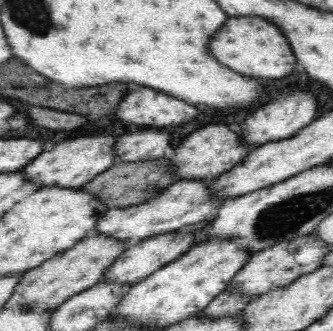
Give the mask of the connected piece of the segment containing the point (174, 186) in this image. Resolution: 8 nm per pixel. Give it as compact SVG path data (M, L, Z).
M174 181L166 186L158 196L136 205L124 208L108 209L102 217L96 220L96 225L84 237L100 235L114 239L127 246L136 245L141 241L172 233L184 225L193 225L214 218L221 206L216 201L208 199L208 189L202 181Z

